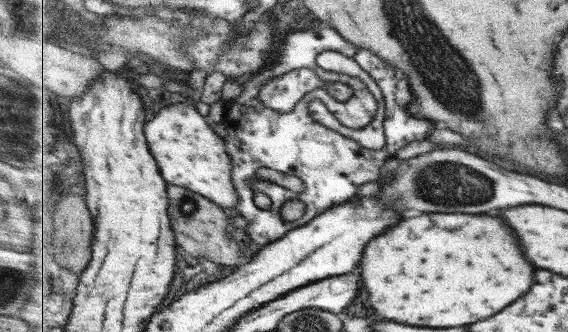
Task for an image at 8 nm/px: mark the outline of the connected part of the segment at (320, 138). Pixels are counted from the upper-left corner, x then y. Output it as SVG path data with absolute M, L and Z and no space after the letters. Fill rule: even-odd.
M317 28L317 30L297 31L286 36L283 41L284 46L277 52L276 62L269 69L262 70L261 73L254 74L251 78L241 82L243 92L239 97L229 101L231 106L227 108L227 114L225 114L228 120L227 128L229 128L228 150L231 150L229 153L237 162L233 165L237 166L235 182L239 189L239 197L241 197L241 202L235 212L249 220L246 228L247 234L254 242L262 246L281 240L292 230L308 225L331 208L352 202L353 196L357 196L363 184L380 180L385 162L389 158L397 158L397 149L417 140L427 140L429 130L435 126L431 120L419 120L405 110L405 106L413 98L413 92L411 92L409 78L403 76L403 72L389 68L385 60L381 60L377 54L357 48L337 29ZM327 50L336 50L357 60L361 68L365 68L379 82L388 106L385 121L388 141L383 149L367 148L341 132L317 122L313 114L309 112L309 104L319 98L343 124L356 129L371 125L377 115L377 98L364 80L328 72L318 64L318 56ZM303 68L318 71L319 76L325 79L325 82L333 84L333 88L314 90L303 97L303 100L299 101L295 109L289 113L265 105L265 101L261 99L261 88L265 84L293 70ZM342 83L351 85L353 90L349 102L343 102L338 94L338 87ZM261 168L273 168L298 176L306 188L302 192L295 192L277 182L261 180L257 178ZM259 191L265 192L273 200L269 210L261 210L255 204L255 194ZM289 200L305 200L309 204L309 212L307 212L309 216L297 222L287 222L281 210Z

